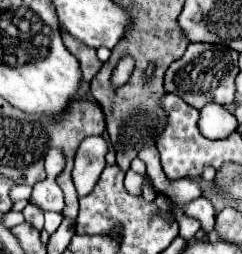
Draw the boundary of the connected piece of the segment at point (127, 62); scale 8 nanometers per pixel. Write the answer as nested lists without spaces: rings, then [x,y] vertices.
[[[126,56],[124,60],[120,60],[118,66],[116,66],[116,70],[114,70],[112,84],[114,84],[114,86],[122,86],[124,82],[128,82],[128,78],[130,78],[130,74],[132,74],[132,68],[134,68],[134,60],[132,60],[132,58]]]

